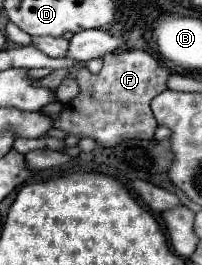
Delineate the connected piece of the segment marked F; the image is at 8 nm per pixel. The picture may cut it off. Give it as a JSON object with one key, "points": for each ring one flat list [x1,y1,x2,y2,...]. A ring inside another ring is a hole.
{"points":[[143,50,111,52,103,60,99,74,91,74,87,66,53,70,49,76,37,80,37,86,51,90,53,94,63,80,75,78,79,84,79,94,63,104,63,110,51,116,53,126,69,136,93,138,99,146,115,146,123,140,151,140,157,128,157,120,151,114,151,100,167,89,169,70,159,66,157,60]]}

